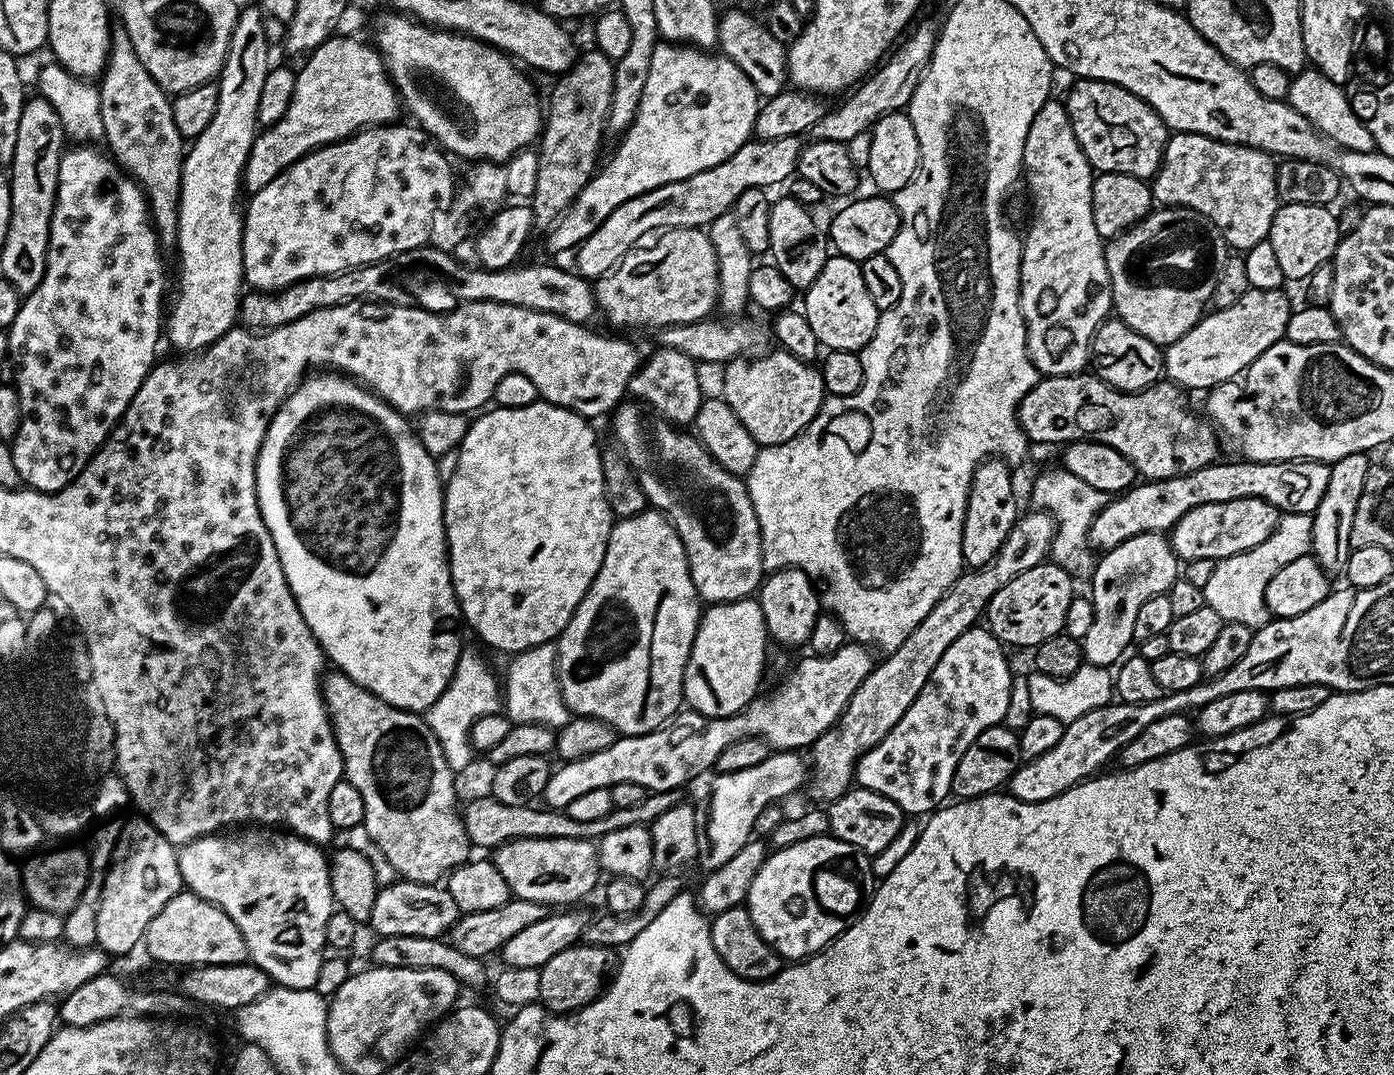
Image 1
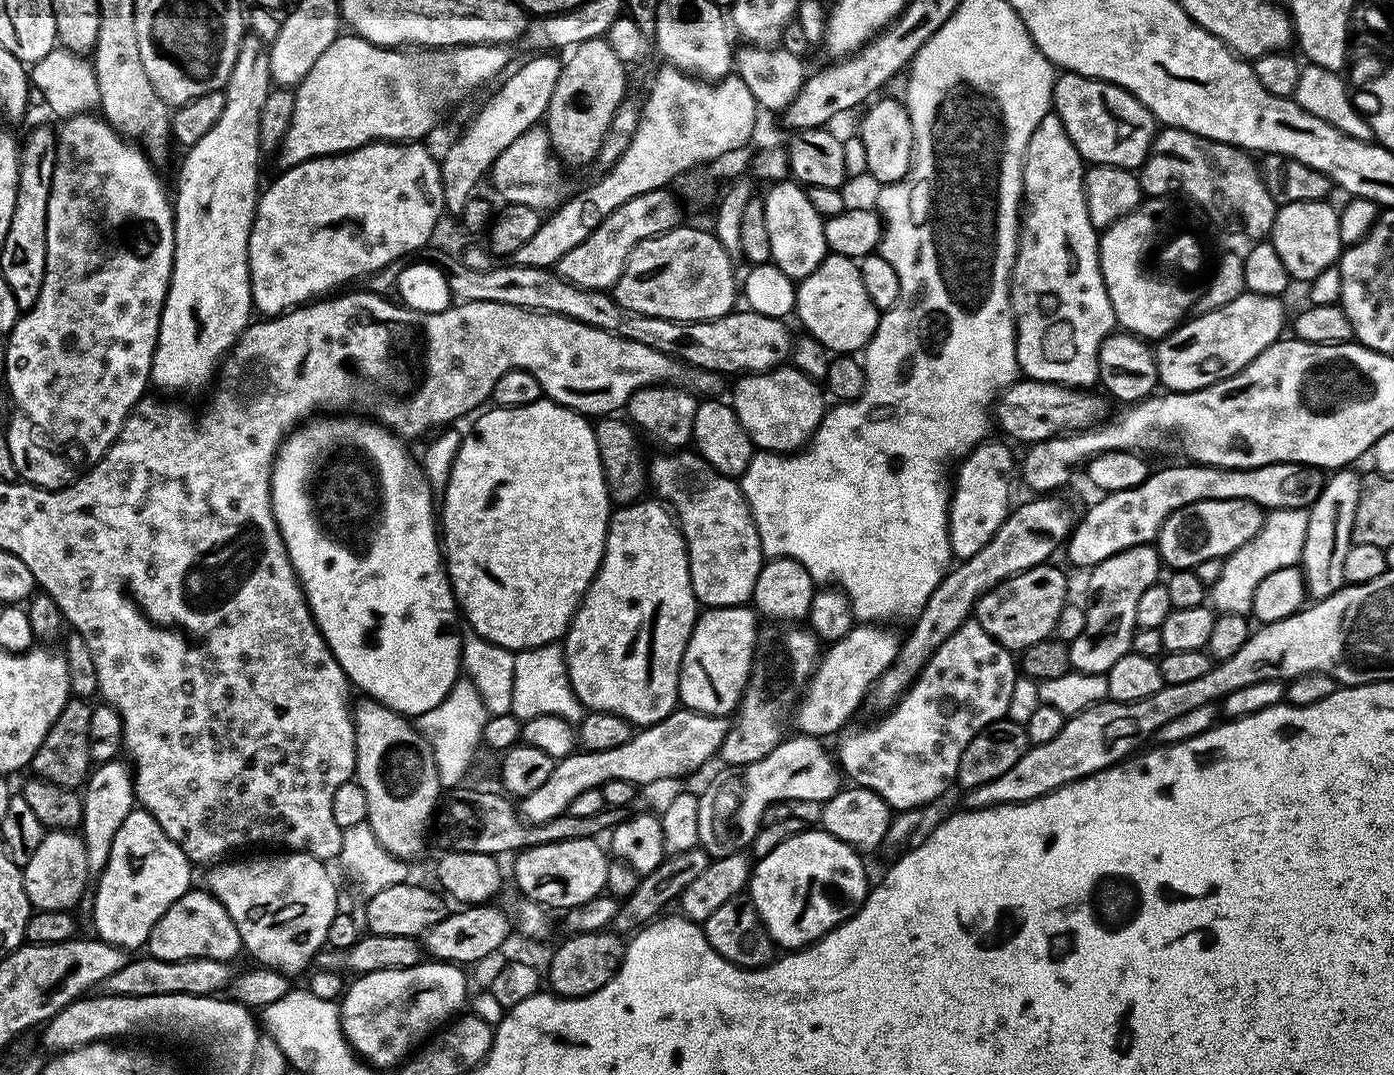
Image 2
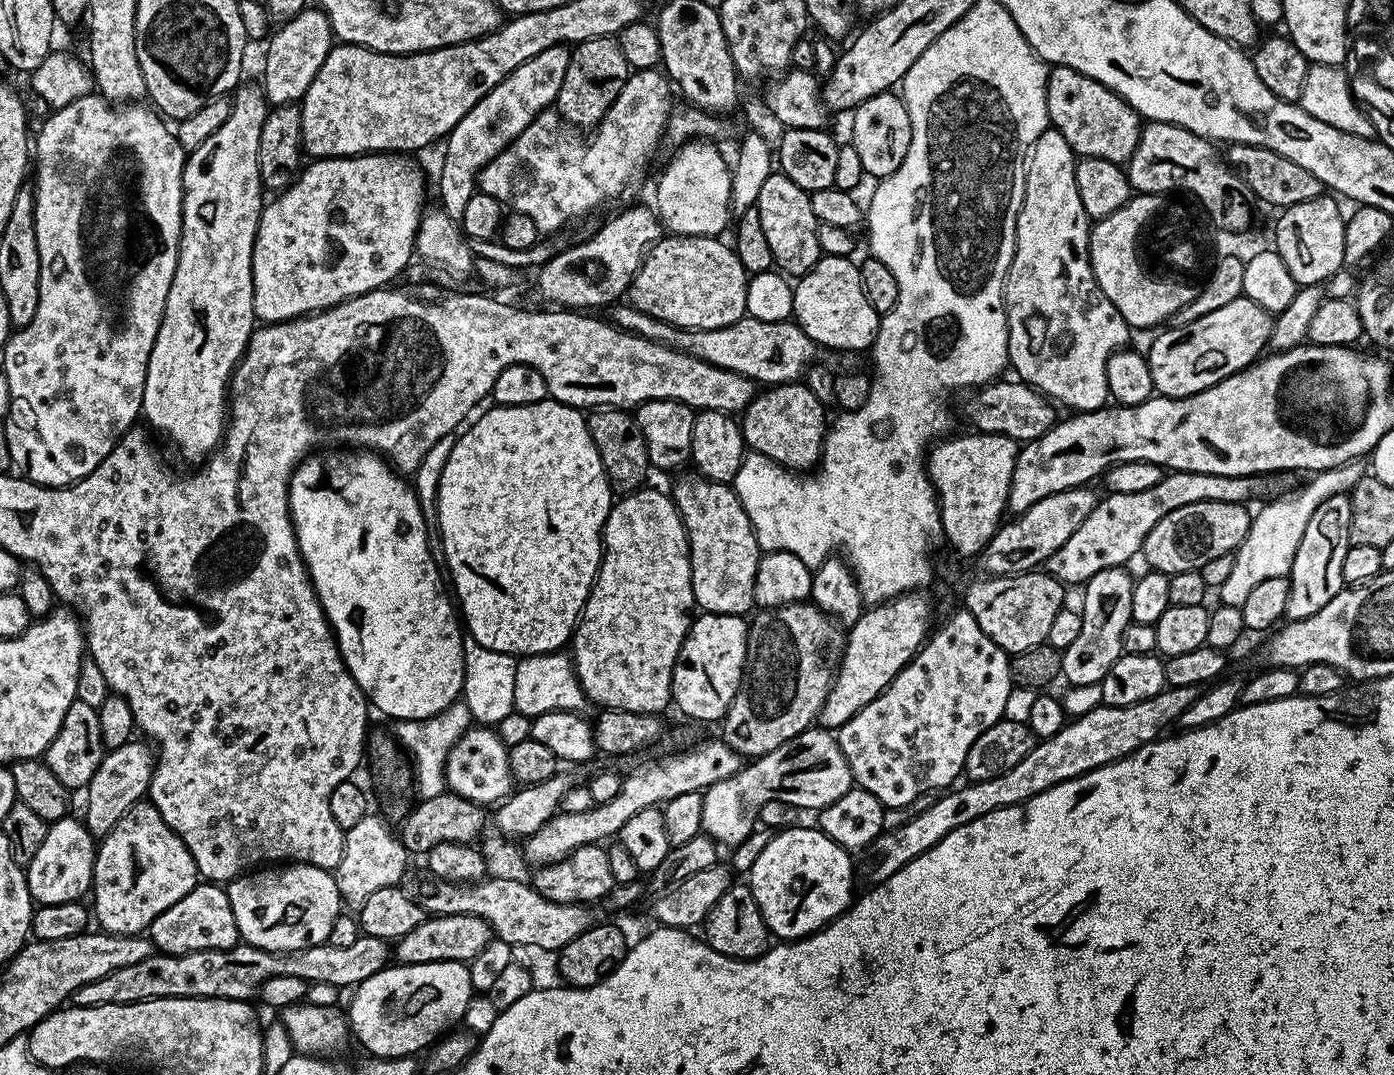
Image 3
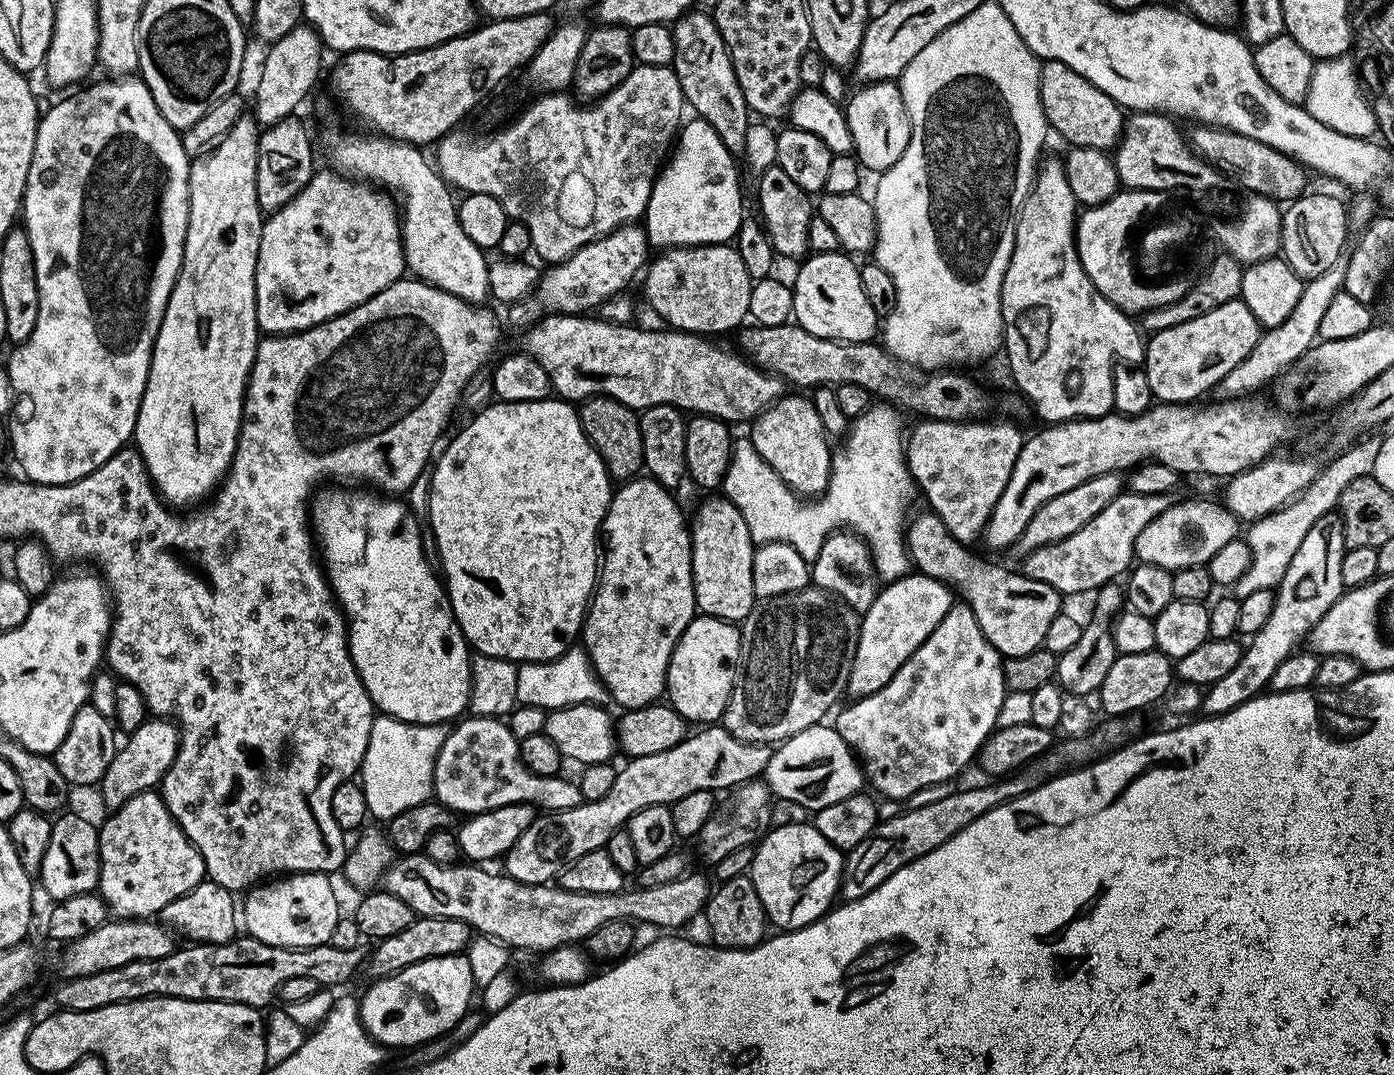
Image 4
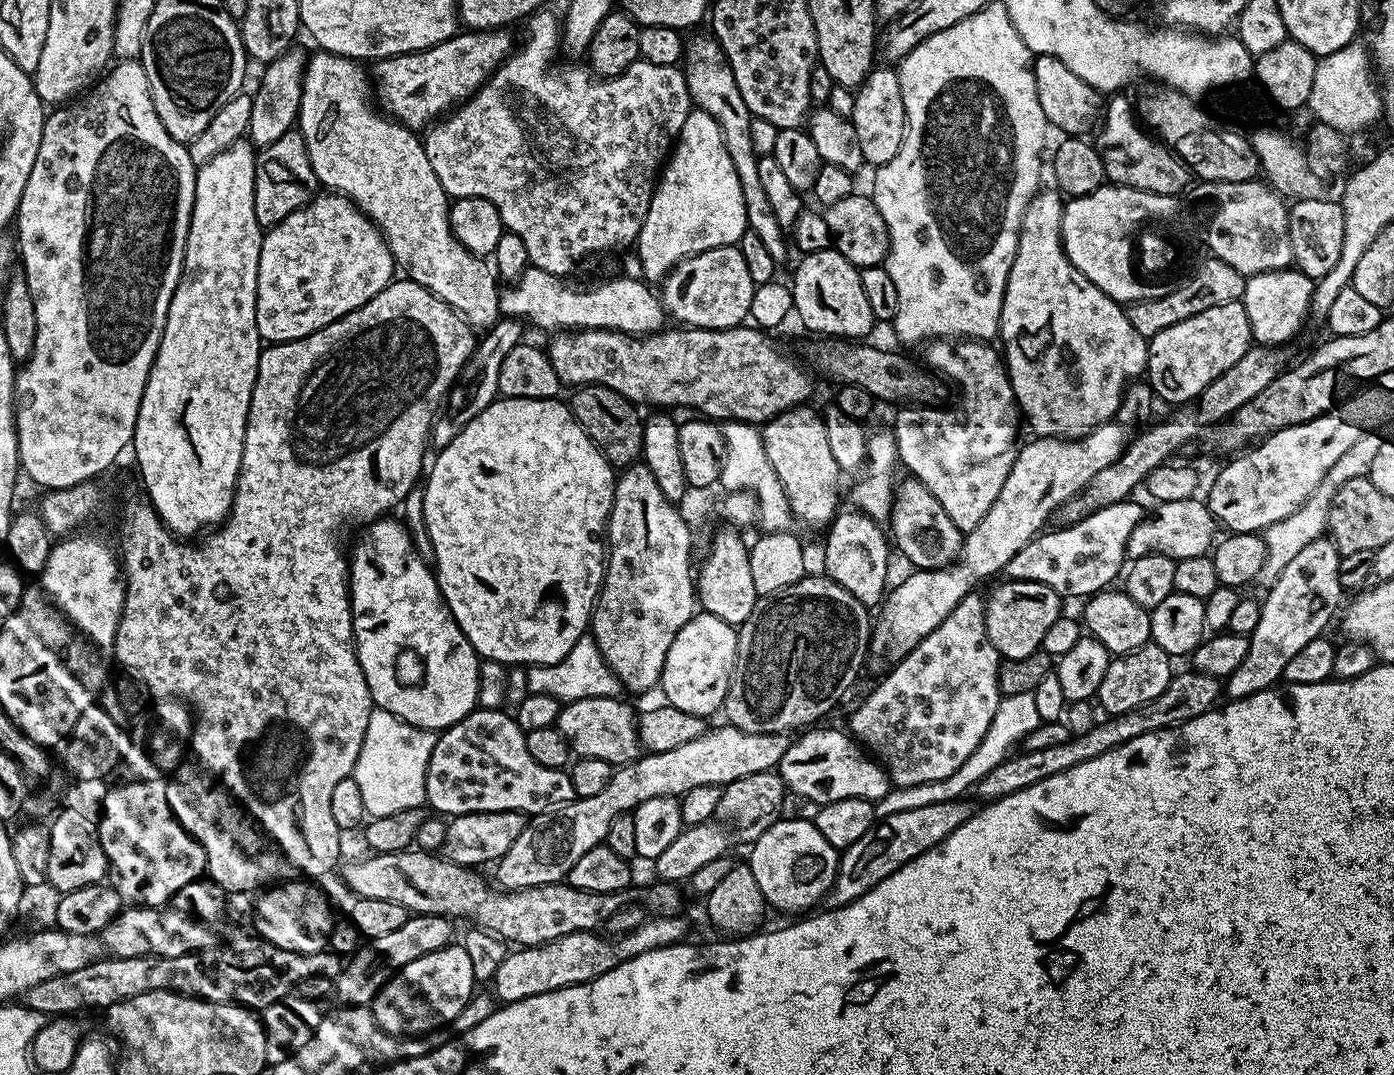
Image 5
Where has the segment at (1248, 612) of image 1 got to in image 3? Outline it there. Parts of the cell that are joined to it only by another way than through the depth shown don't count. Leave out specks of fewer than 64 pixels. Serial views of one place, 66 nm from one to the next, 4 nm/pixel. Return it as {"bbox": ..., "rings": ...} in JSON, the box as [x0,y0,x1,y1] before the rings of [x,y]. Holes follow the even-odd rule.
{"bbox":[1218,462,1366,605],"rings":[[[1349,462],[1325,472],[1317,472],[1305,488],[1300,488],[1281,500],[1269,499],[1265,503],[1269,504],[1260,513],[1257,511],[1253,515],[1250,530],[1234,553],[1234,570],[1230,570],[1226,582],[1222,582],[1218,589],[1219,603],[1244,605],[1253,589],[1257,589],[1266,579],[1287,577],[1294,566],[1294,554],[1298,554],[1298,542],[1302,542],[1302,534],[1306,534],[1306,525],[1314,515],[1314,510],[1318,510],[1318,506],[1322,506],[1326,498],[1351,493],[1354,485],[1366,475],[1365,465],[1364,468],[1362,465],[1360,462]]]}

